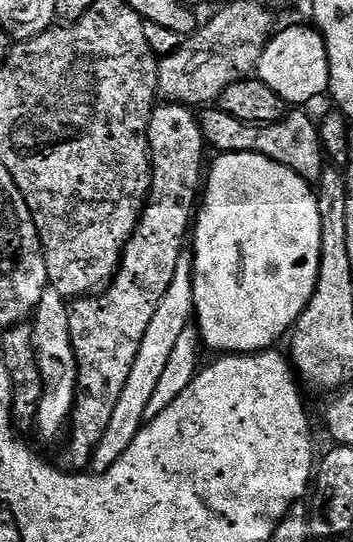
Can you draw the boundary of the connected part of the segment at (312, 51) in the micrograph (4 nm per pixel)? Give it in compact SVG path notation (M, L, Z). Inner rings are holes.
M316 26L285 27L276 32L269 44L263 49L263 57L259 57L256 78L271 89L271 93L279 93L286 105L305 105L312 99L323 96L329 90L329 58L325 48L325 38Z

